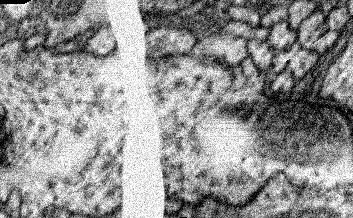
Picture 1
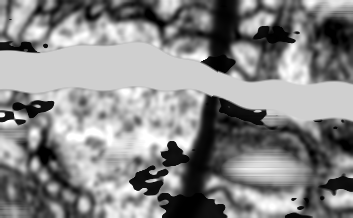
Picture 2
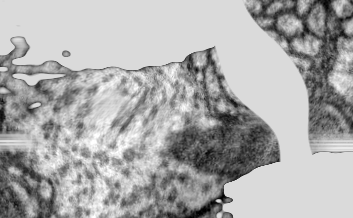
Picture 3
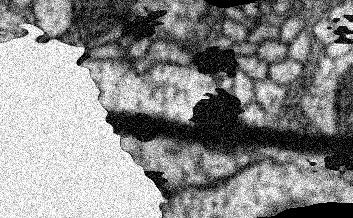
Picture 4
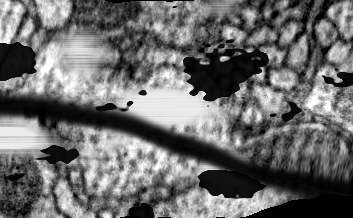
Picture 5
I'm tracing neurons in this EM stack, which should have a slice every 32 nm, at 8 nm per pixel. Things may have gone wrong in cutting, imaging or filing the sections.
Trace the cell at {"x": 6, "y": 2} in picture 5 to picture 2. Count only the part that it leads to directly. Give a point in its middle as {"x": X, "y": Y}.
{"x": 23, "y": 6}

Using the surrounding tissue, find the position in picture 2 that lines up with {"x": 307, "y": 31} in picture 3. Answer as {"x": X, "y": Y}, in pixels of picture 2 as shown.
{"x": 261, "y": 8}

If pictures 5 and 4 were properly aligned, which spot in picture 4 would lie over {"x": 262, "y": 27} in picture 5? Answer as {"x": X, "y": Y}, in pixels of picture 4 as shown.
{"x": 266, "y": 24}

